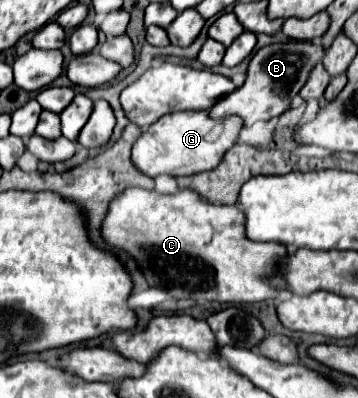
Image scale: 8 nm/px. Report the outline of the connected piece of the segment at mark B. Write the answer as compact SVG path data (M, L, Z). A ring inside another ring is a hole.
M282 42L282 44L270 44L260 48L248 66L246 82L232 94L224 96L216 102L216 106L210 110L212 118L224 118L224 116L240 116L246 126L252 126L258 120L270 120L272 116L280 116L290 108L292 98L302 90L302 86L308 80L308 74L312 68L324 58L324 46L314 42Z

